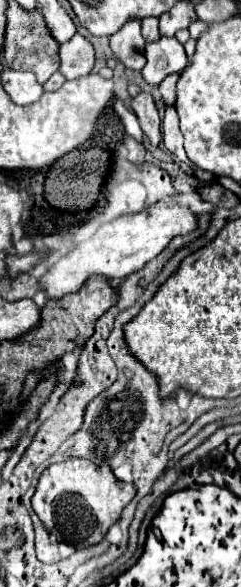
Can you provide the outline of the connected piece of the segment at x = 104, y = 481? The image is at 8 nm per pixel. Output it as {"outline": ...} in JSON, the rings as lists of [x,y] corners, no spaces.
{"outline":[[[67,459],[63,463],[53,463],[43,471],[33,495],[33,511],[45,523],[49,533],[57,535],[61,541],[69,545],[95,545],[105,537],[107,529],[119,519],[123,507],[133,497],[135,497],[135,487],[117,479],[109,465],[105,463],[97,465],[89,459]]]}

